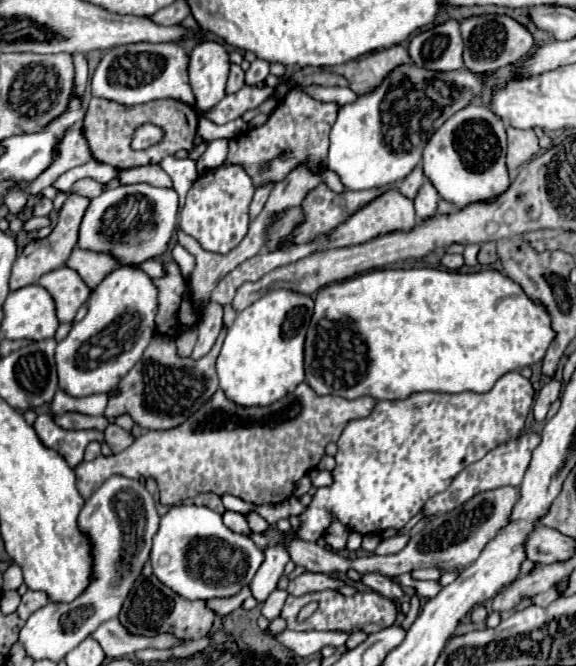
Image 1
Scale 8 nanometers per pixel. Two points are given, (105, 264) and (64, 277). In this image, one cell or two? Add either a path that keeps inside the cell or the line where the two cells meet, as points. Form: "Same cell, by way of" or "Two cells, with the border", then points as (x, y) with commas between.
Two cells, with the border (66, 265), (73, 268), (73, 270), (79, 271), (79, 276), (81, 276), (81, 278), (85, 280), (87, 286), (90, 286), (90, 289), (92, 291)

